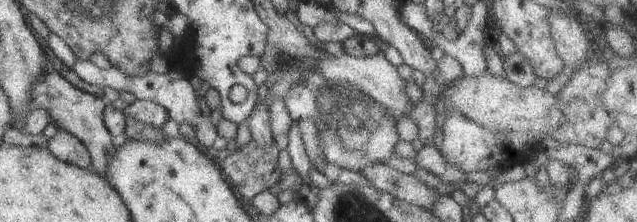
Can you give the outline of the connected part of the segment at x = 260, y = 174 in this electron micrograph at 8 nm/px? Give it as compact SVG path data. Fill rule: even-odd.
M250 140L246 146L230 152L224 160L221 160L220 168L224 177L232 181L230 184L234 189L238 190L242 196L252 199L256 194L269 190L280 179L279 152L276 143L270 144L268 148L258 148L258 144Z

